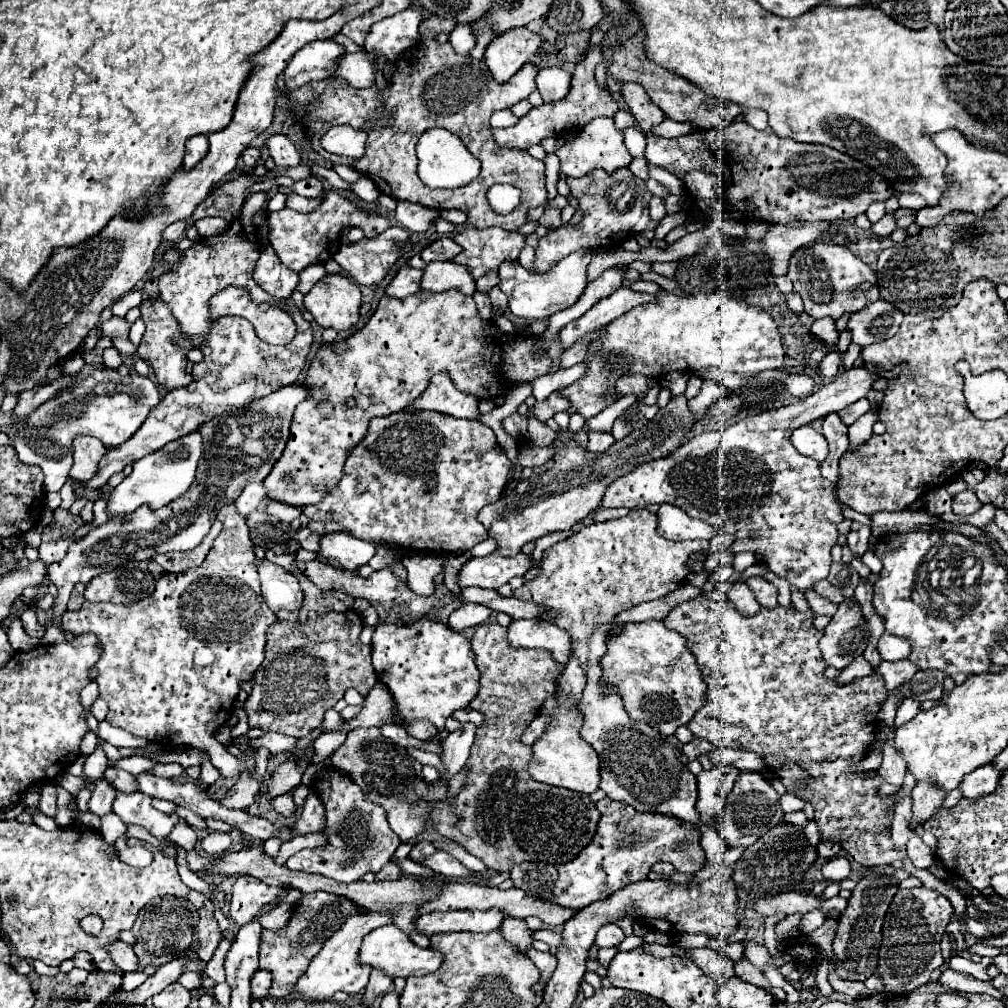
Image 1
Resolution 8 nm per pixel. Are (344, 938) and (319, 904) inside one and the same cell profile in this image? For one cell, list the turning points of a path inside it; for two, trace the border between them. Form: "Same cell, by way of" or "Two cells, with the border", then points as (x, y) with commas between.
Two cells, with the border (304, 975), (314, 956), (324, 946), (324, 942), (336, 930), (339, 930), (339, 927), (342, 927), (346, 916), (360, 913), (362, 910)

